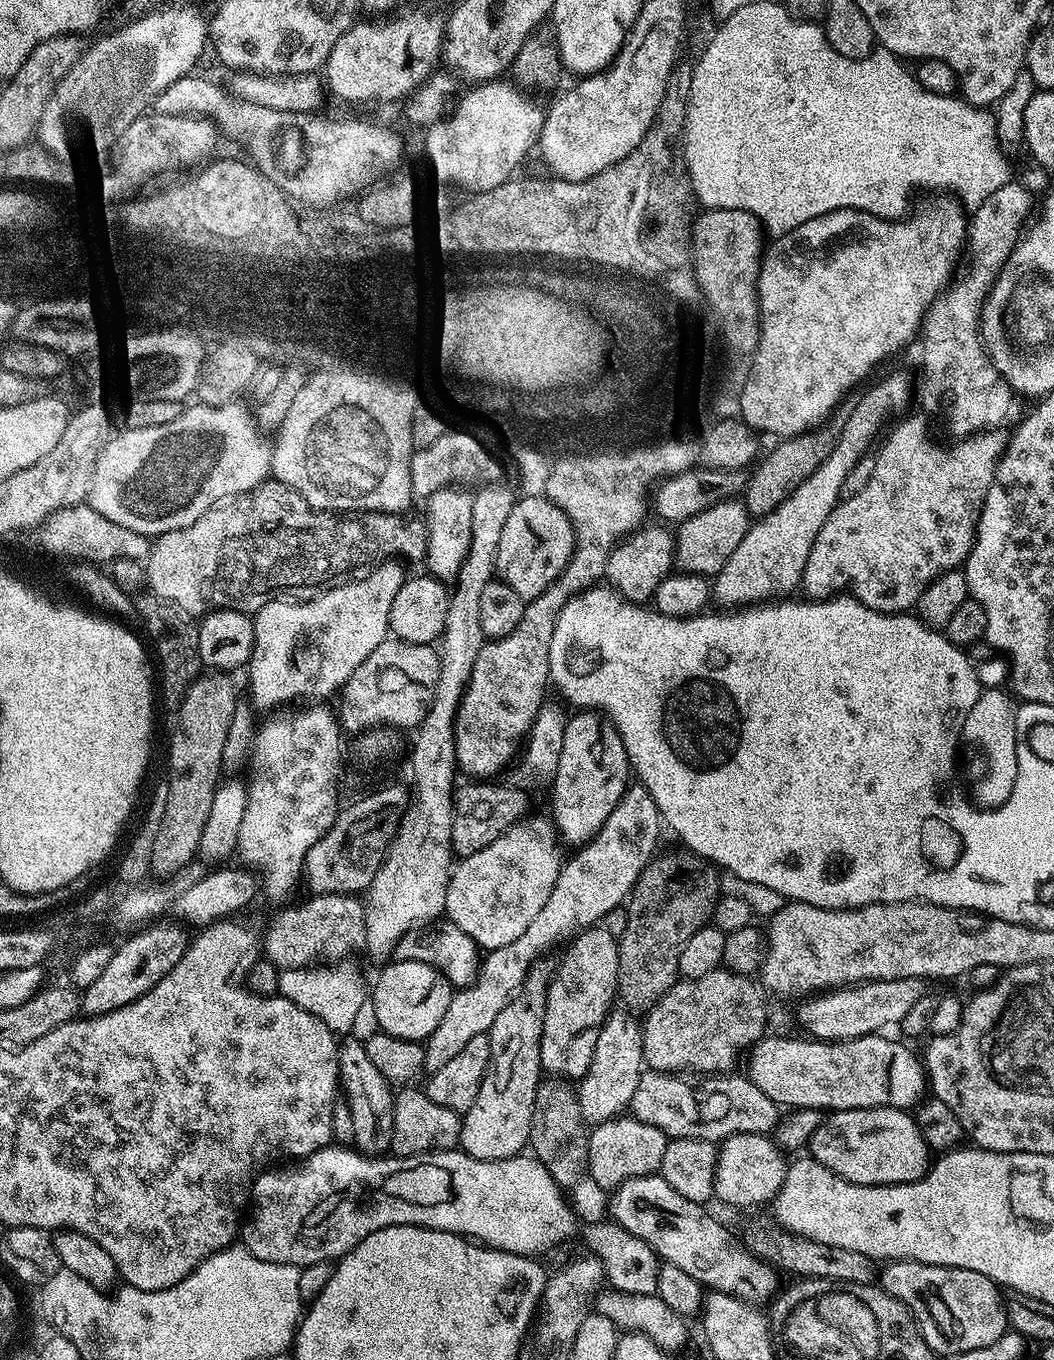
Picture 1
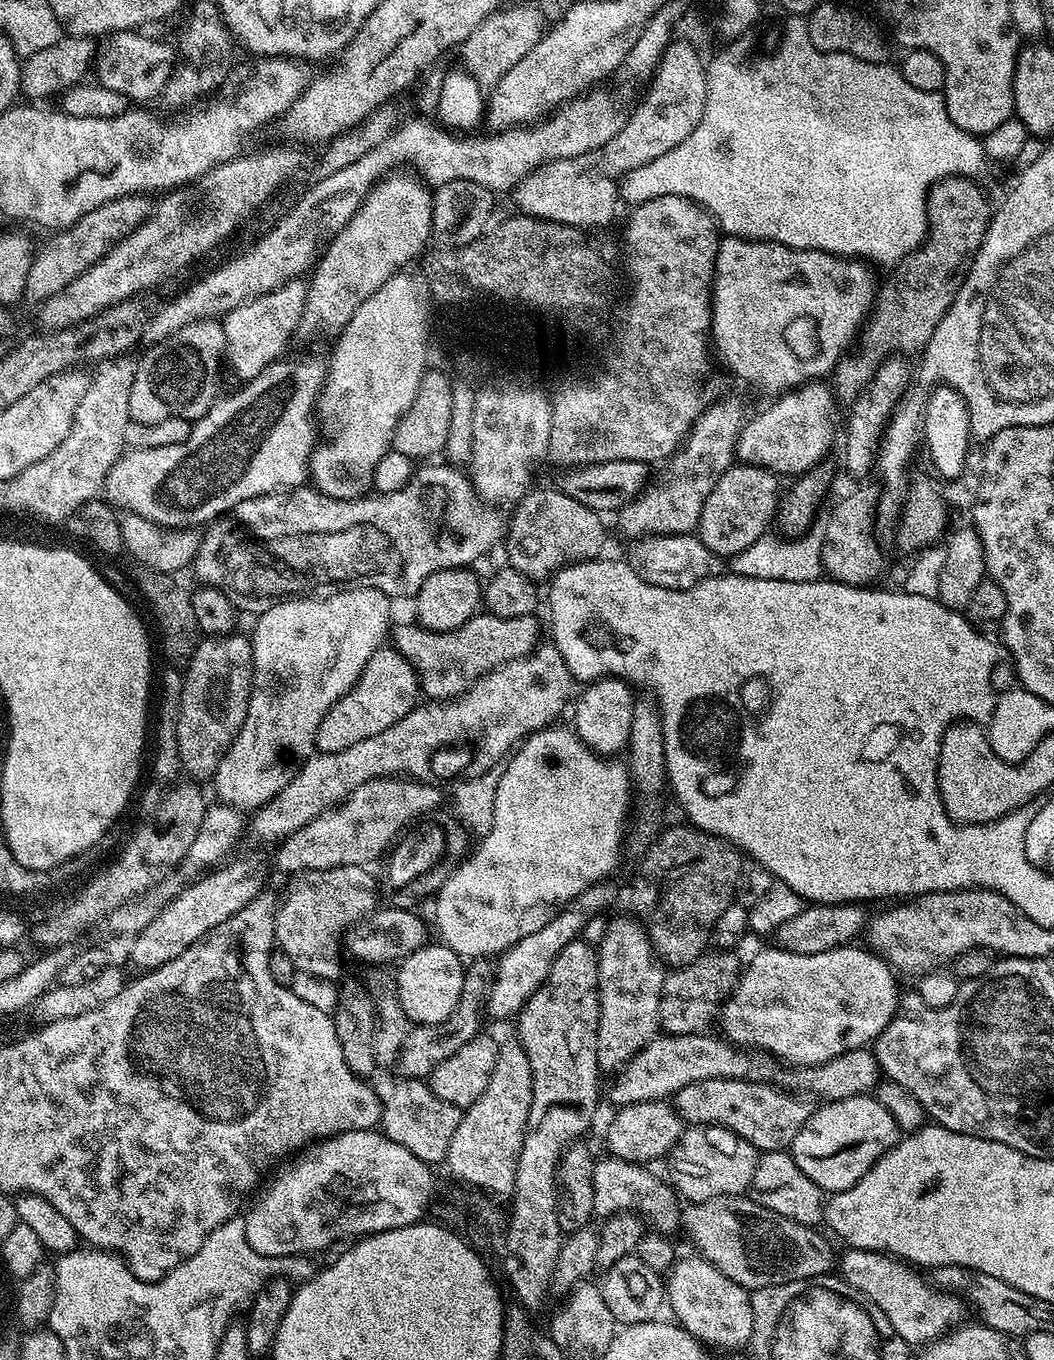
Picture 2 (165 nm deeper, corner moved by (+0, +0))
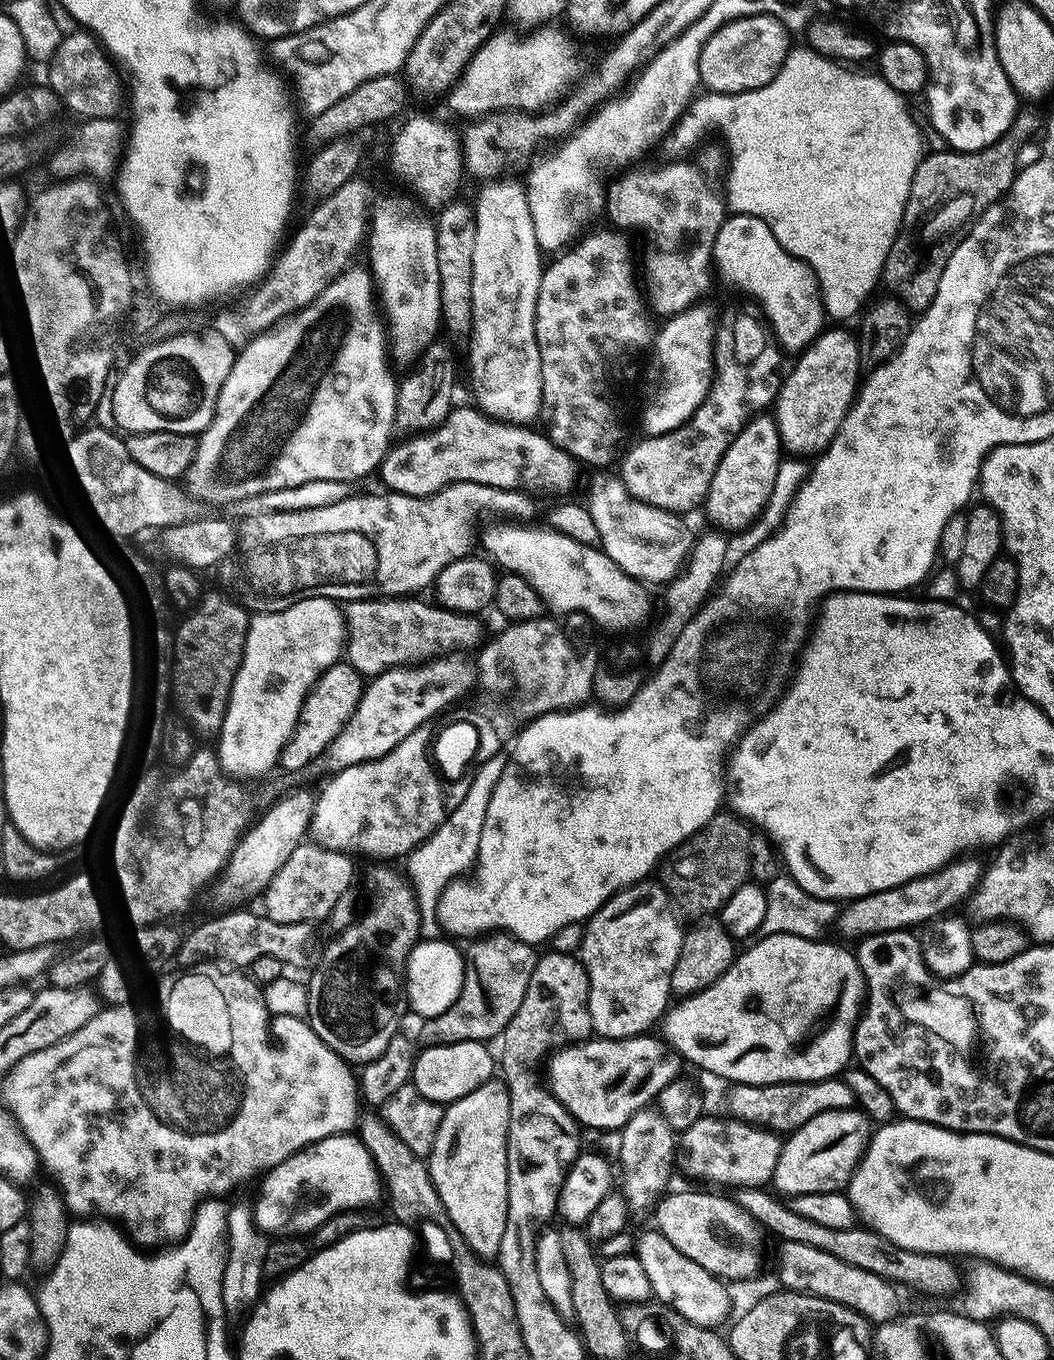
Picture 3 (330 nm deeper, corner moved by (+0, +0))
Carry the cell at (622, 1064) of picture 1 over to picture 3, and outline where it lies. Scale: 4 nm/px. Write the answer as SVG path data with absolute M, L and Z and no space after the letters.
M645 878L639 884L621 888L596 913L588 917L583 925L584 937L580 940L578 959L589 978L589 1012L592 1030L597 1037L626 1039L643 1036L655 1024L657 1027L661 1023L664 1013L670 1007L668 996L673 995L670 978L674 962L678 962L678 954L682 954L686 928L685 925L680 925L674 901L663 883L656 881L655 884L654 881L655 879Z

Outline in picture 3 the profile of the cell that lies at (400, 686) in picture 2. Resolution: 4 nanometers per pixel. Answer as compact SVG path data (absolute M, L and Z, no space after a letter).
M338 662L326 669L315 687L312 688L300 711L296 729L280 755L279 767L288 772L300 772L307 769L313 760L324 755L325 750L338 738L346 722L356 712L356 706L362 695L362 677L351 664Z

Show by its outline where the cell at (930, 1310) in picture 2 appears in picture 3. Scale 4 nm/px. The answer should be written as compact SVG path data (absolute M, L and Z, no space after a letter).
M785 1243L783 1247L784 1253L780 1256L780 1280L785 1289L795 1289L798 1292L844 1304L860 1312L876 1326L887 1324L897 1315L897 1289L883 1276L858 1270L858 1266L850 1266L842 1262L842 1258L834 1258L834 1254L826 1254L826 1250L818 1250L814 1246Z

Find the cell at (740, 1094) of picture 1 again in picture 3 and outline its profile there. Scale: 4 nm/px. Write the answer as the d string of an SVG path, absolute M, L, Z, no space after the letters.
M833 1078L827 1080L789 1080L786 1084L732 1084L732 1112L737 1120L745 1120L748 1124L755 1124L758 1128L766 1128L769 1132L777 1134L791 1134L800 1128L810 1118L828 1110L842 1110L856 1104L850 1086L846 1086L843 1079Z

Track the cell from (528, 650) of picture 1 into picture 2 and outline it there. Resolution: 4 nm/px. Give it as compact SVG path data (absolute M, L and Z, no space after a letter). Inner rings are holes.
M477 614L467 617L463 624L451 628L449 632L435 632L419 623L411 622L412 624L400 624L397 628L395 625L391 629L390 640L401 656L405 652L412 652L412 656L420 660L420 669L416 674L422 688L432 688L432 680L436 680L436 676L440 676L440 668L448 664L448 680L456 680L456 688L452 688L452 692L460 695L485 672L521 655L522 648L516 645L516 636L520 636L525 649L531 650L536 647L541 636L540 624L535 618L532 614L520 617ZM408 640L416 640L416 644L408 644Z

